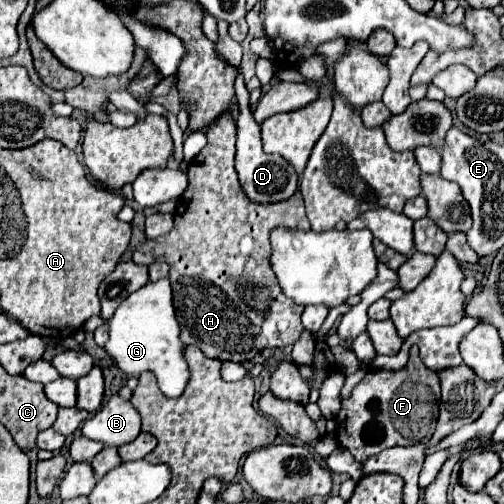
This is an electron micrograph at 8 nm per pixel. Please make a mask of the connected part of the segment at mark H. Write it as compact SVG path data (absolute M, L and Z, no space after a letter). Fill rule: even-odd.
M226 112L214 126L206 132L208 144L188 166L188 188L178 202L174 214L174 228L156 240L146 240L140 244L132 260L136 264L148 266L154 260L164 260L170 266L170 282L174 290L174 308L178 322L182 326L182 340L186 344L198 346L206 356L218 358L222 362L250 362L264 348L284 348L292 346L302 334L302 306L286 298L278 286L276 274L270 266L270 232L282 224L290 230L310 230L302 194L296 192L286 202L276 204L254 204L246 198L240 188L236 168L234 168L234 144L236 144L236 122Z

